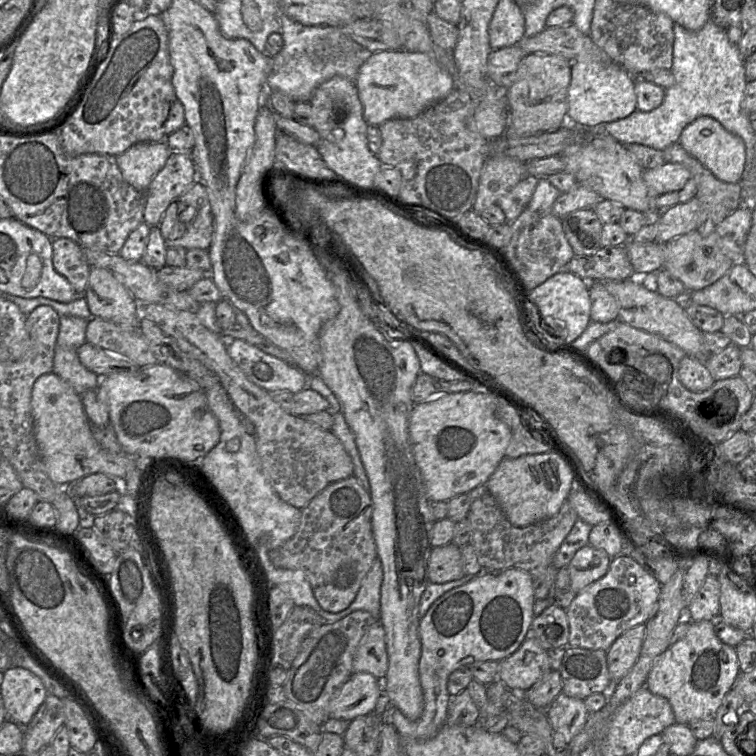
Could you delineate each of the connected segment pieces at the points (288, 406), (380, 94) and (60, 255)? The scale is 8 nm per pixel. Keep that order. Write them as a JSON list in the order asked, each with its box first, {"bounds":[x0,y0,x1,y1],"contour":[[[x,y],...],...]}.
[{"bounds":[271,386,328,416],"contour":[[[308,386],[299,392],[271,392],[272,399],[287,413],[306,416],[328,409],[327,400]]]},{"bounds":[354,49,456,126],"contour":[[[405,49],[370,53],[354,81],[363,107],[363,117],[368,125],[374,126],[393,118],[414,118],[456,88],[455,78],[432,56]]]},{"bounds":[52,238,90,294],"contour":[[[68,238],[52,239],[54,269],[64,276],[74,290],[83,294],[89,279],[90,266],[83,248]]]}]

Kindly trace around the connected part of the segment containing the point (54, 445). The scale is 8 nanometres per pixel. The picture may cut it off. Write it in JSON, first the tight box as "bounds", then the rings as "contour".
{"bounds":[31,373,136,487],"contour":[[[56,373],[42,374],[35,381],[31,402],[37,445],[48,476],[59,487],[70,486],[94,473],[123,479],[136,467],[134,456],[123,451],[112,454],[99,445],[85,414],[81,395]]]}

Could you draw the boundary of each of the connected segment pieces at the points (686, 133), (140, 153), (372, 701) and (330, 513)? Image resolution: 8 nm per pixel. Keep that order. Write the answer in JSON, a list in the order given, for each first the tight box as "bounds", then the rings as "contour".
[{"bounds":[679,116,746,183],"contour":[[[701,116],[682,131],[679,145],[700,161],[717,179],[726,183],[739,183],[743,177],[746,151],[743,140],[727,131],[717,120]]]},{"bounds":[116,140,171,192],"contour":[[[165,140],[140,142],[116,156],[116,162],[124,180],[135,189],[146,192],[171,152]]]},{"bounds":[329,672,383,721],"contour":[[[367,672],[352,673],[329,703],[329,717],[352,721],[375,711],[383,696],[383,683]]]},{"bounds":[269,475,377,612],"contour":[[[354,475],[334,482],[301,509],[297,532],[283,545],[270,550],[269,558],[278,568],[303,571],[319,605],[328,612],[341,612],[353,602],[363,579],[377,558],[377,548],[372,533],[372,513],[371,496]]]}]

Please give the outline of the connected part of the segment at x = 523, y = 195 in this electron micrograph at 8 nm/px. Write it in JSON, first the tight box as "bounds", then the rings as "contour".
{"bounds":[498,175,539,224],"contour":[[[527,175],[499,199],[498,204],[505,214],[507,223],[511,224],[515,221],[528,205],[539,179]]]}

